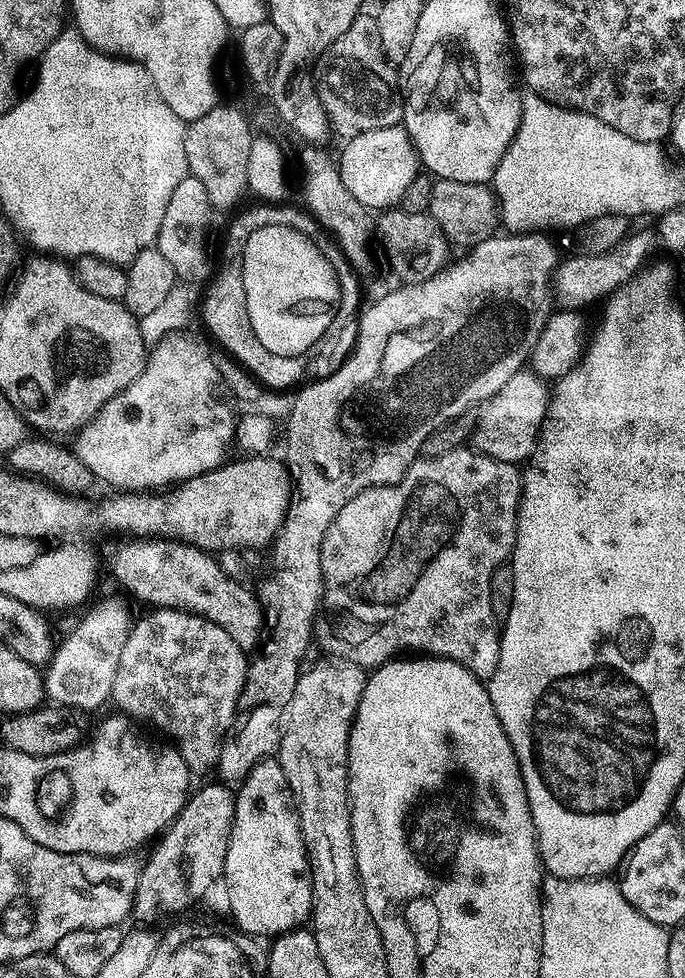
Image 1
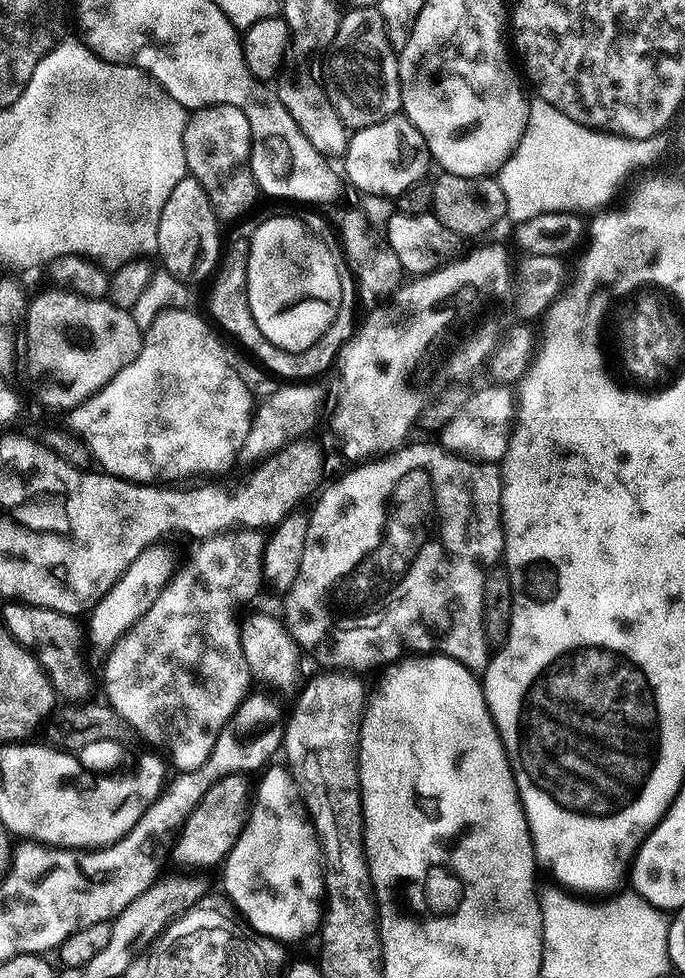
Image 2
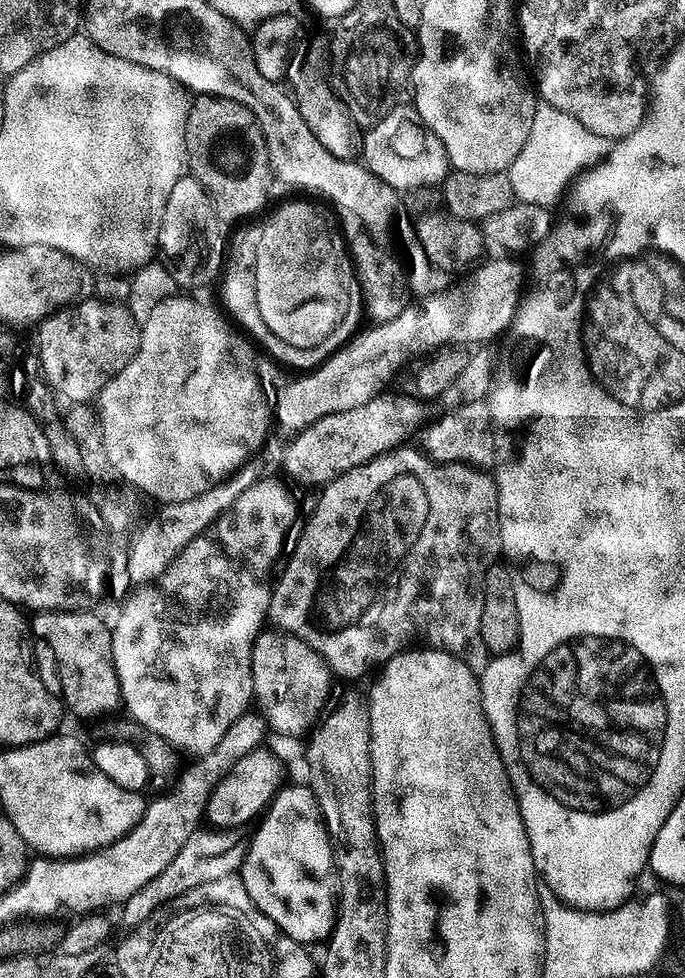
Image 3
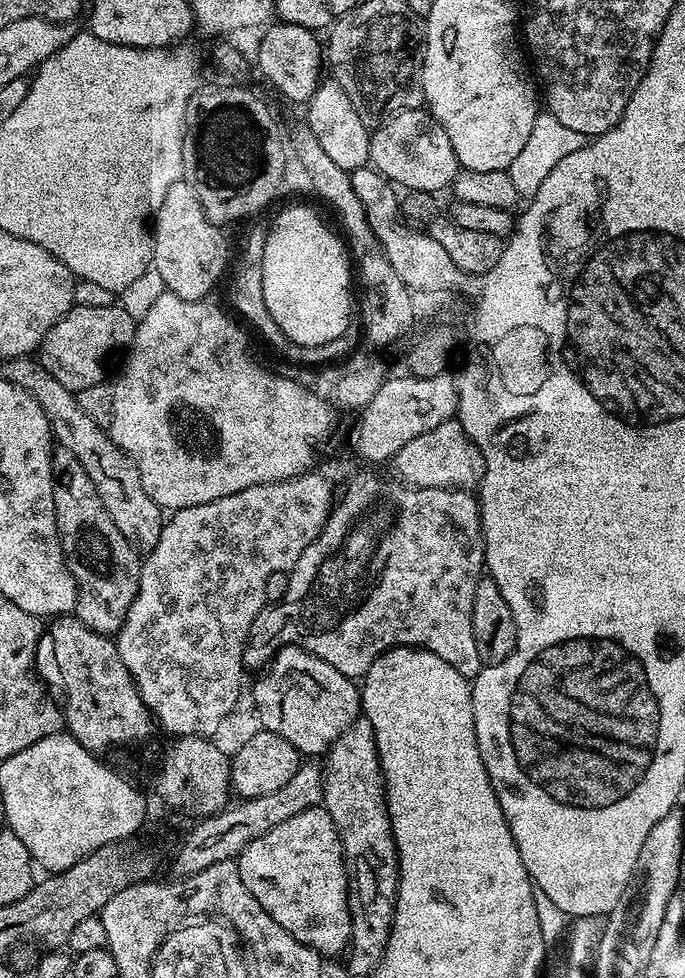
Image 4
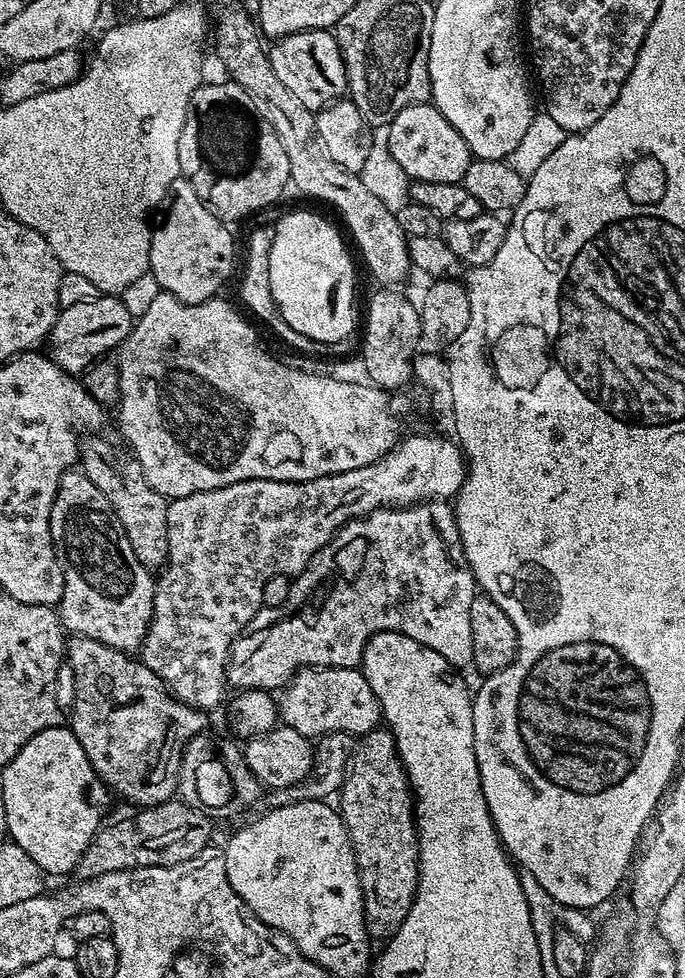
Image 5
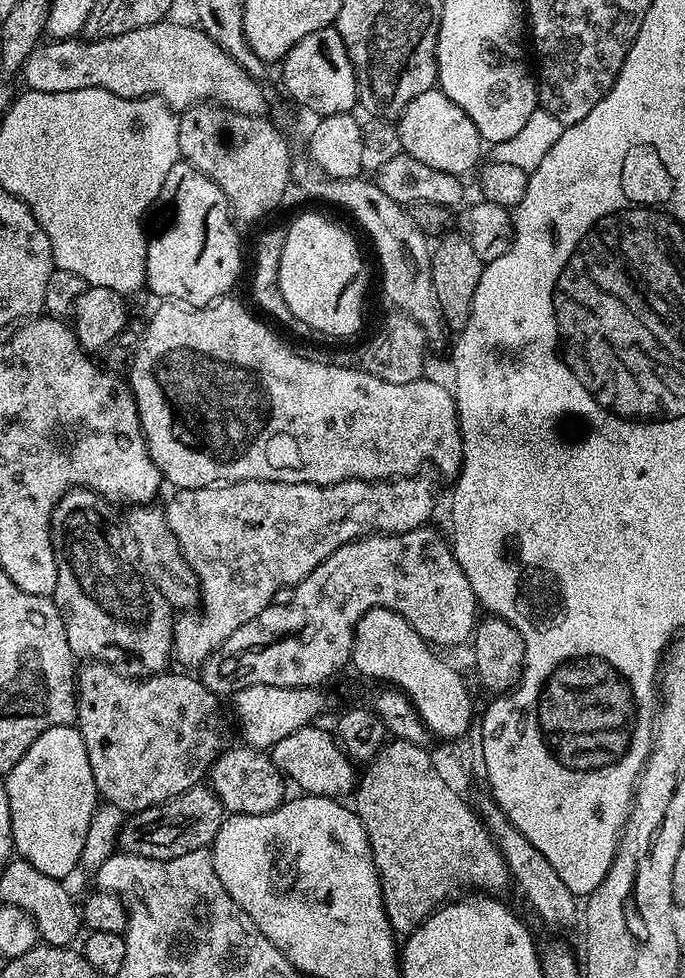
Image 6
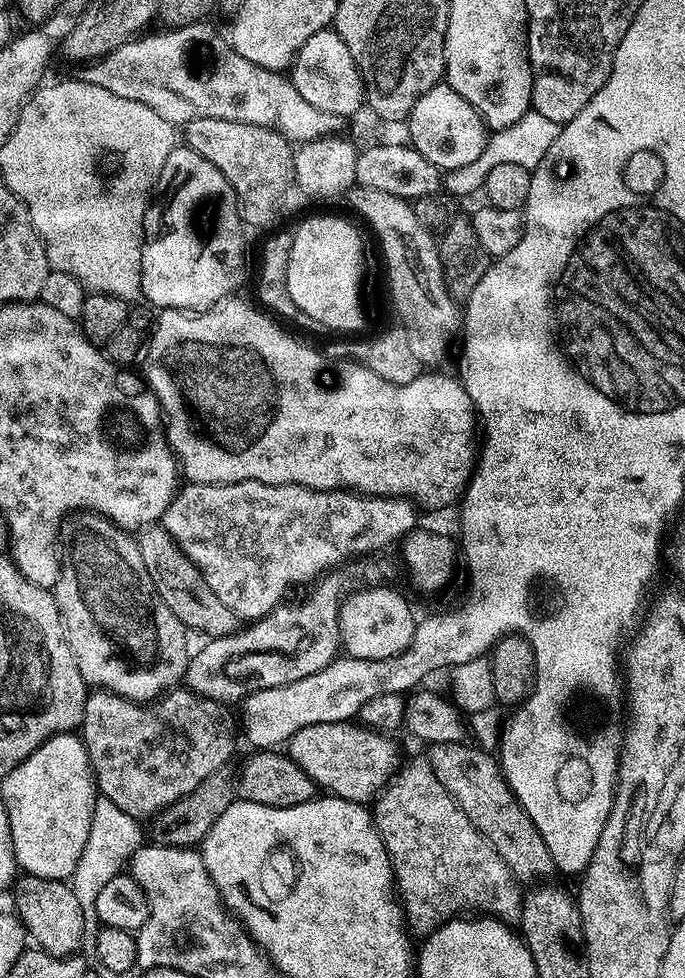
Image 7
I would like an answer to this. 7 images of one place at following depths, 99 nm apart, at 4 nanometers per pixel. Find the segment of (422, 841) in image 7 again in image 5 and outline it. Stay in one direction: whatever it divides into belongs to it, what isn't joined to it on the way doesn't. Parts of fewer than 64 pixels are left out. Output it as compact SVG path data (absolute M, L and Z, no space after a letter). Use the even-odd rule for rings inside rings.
M381 726L359 737L356 750L352 754L352 762L348 766L348 777L344 779L344 787L338 793L339 800L338 811L348 828L356 855L360 889L364 899L364 921L368 926L369 937L376 942L387 942L392 939L398 926L402 926L406 914L410 914L420 877L420 846L416 834L414 797L410 791L408 775L404 772L404 763L400 761L396 739L387 727Z

